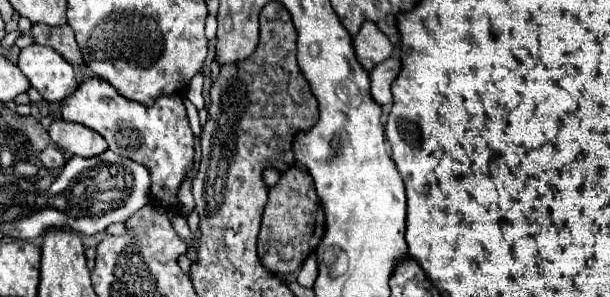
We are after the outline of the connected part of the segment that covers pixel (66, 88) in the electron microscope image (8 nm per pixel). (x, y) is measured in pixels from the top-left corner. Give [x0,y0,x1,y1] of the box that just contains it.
[18,44,78,102]

